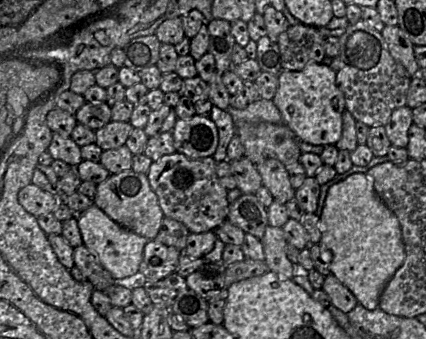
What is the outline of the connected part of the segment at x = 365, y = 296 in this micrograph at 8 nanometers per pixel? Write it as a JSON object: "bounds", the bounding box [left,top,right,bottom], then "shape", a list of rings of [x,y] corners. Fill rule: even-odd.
{"bounds":[319,173,405,308],"shape":[[[354,173],[331,186],[320,215],[319,229],[320,247],[327,248],[332,254],[331,273],[352,292],[364,308],[378,308],[384,287],[404,262],[405,248],[398,218],[375,192],[371,177],[366,173]]]}

